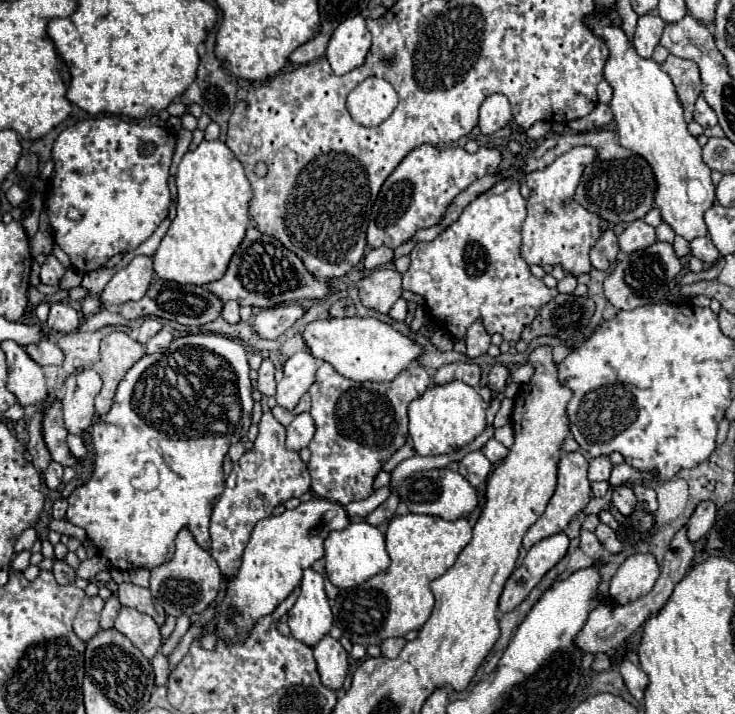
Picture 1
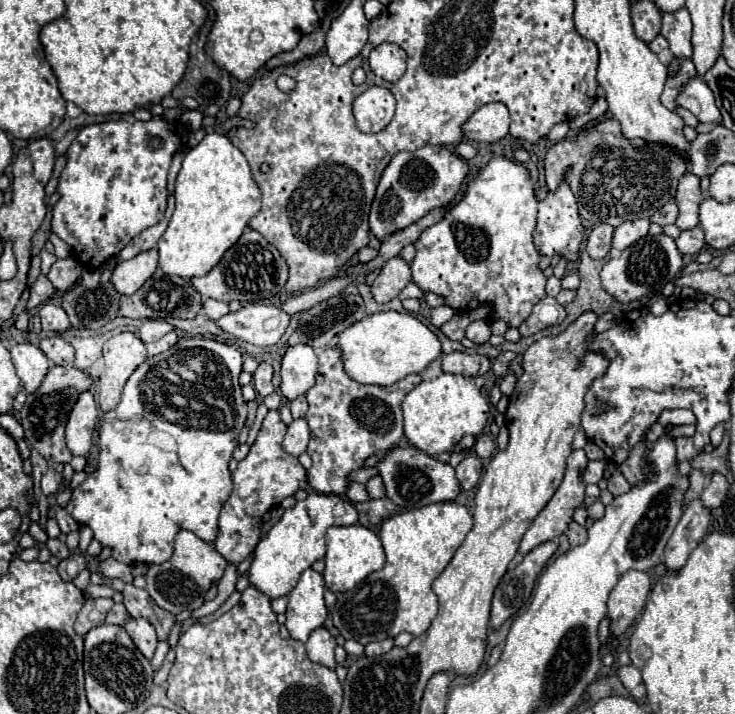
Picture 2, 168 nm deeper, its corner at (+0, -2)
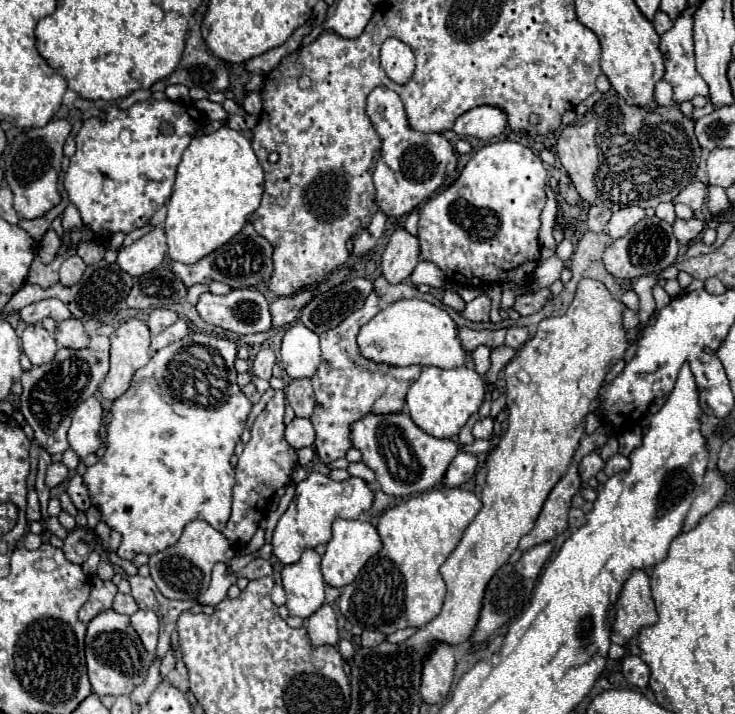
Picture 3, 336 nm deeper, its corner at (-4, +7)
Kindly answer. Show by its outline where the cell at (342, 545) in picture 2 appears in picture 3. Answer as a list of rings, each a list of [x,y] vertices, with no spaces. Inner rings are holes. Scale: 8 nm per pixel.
[[[338,518],[332,524],[332,540],[326,546],[326,554],[322,556],[322,574],[326,584],[342,588],[354,582],[358,572],[364,568],[364,564],[382,550],[382,540],[378,536],[376,526],[362,520],[344,520]]]

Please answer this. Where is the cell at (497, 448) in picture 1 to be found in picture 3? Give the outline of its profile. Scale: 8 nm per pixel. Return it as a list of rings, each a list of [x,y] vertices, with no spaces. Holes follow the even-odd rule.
[[[482,418],[482,420],[478,420],[478,422],[474,424],[472,434],[474,434],[476,440],[492,440],[492,436],[494,436],[494,422],[492,422],[492,418]]]

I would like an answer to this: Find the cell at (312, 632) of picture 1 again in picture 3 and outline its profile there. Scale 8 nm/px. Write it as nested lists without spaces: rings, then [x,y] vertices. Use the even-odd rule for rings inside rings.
[[[310,548],[304,550],[300,562],[282,568],[282,584],[290,616],[308,620],[324,604],[326,584],[320,570],[320,556]]]

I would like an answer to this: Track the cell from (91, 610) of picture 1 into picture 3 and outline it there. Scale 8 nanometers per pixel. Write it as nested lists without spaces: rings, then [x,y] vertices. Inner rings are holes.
[[[100,578],[92,580],[92,594],[88,598],[88,602],[80,608],[78,618],[88,624],[96,614],[112,608],[112,600],[116,596],[116,586],[112,582],[102,582]]]

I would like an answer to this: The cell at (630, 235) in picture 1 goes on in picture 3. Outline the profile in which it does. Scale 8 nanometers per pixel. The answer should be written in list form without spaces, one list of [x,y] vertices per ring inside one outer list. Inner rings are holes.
[[[628,206],[624,210],[618,210],[612,214],[608,222],[608,234],[612,238],[622,238],[634,224],[638,224],[644,218],[644,208],[640,206]]]

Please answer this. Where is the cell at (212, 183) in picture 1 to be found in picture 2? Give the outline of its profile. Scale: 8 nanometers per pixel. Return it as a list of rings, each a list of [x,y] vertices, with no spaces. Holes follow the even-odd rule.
[[[222,133],[206,135],[194,149],[188,151],[188,155],[182,161],[182,169],[178,171],[176,179],[176,209],[174,215],[164,231],[164,235],[158,239],[158,251],[160,251],[160,269],[166,275],[178,275],[178,277],[200,277],[206,275],[220,259],[222,255],[240,239],[244,227],[248,221],[260,211],[260,187],[252,179],[250,165],[242,151],[230,143],[230,139]]]

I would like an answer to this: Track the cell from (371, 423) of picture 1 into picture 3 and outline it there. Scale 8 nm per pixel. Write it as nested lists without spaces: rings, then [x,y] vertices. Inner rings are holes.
[[[372,292],[366,304],[352,312],[340,326],[320,334],[322,344],[322,364],[318,372],[312,376],[316,406],[310,416],[314,430],[316,430],[316,454],[322,464],[330,464],[338,458],[344,458],[346,452],[352,448],[352,424],[362,420],[364,416],[372,414],[398,414],[404,408],[404,398],[412,382],[420,376],[420,366],[406,366],[406,368],[392,368],[392,366],[376,366],[362,358],[356,336],[362,324],[374,318],[380,310],[380,298]]]

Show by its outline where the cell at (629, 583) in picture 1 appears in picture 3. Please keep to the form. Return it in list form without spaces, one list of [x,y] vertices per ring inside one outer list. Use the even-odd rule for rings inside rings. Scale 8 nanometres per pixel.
[[[634,570],[632,576],[624,582],[614,612],[616,620],[612,624],[610,640],[618,646],[624,646],[632,636],[640,632],[642,626],[656,622],[650,596],[650,580],[644,570]]]

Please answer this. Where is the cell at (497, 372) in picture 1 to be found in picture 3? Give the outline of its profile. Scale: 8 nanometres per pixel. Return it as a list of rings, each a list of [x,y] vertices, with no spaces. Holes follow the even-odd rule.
[[[514,326],[514,328],[508,328],[504,346],[510,346],[510,348],[514,348],[514,350],[520,350],[520,346],[522,346],[526,340],[528,340],[528,330],[526,330],[526,328],[520,328],[520,326]]]

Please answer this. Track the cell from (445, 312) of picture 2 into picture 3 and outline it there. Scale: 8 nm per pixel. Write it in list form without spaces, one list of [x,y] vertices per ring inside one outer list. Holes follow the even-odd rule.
[[[486,294],[474,298],[464,306],[464,310],[458,312],[462,318],[472,322],[490,322],[490,298]]]

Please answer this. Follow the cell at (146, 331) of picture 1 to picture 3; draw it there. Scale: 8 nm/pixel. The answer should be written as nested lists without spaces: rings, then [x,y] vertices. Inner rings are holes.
[[[158,308],[158,310],[152,310],[150,312],[150,318],[148,318],[148,328],[152,334],[160,334],[162,330],[166,330],[170,324],[174,324],[178,320],[178,314],[172,312],[172,310],[166,310],[166,308]]]

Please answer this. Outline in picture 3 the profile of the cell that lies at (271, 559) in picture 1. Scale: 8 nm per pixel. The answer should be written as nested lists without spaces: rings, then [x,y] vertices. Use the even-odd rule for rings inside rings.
[[[312,472],[306,478],[306,482],[300,482],[296,486],[296,494],[288,510],[276,524],[272,536],[272,556],[276,556],[278,564],[282,566],[296,564],[304,550],[330,542],[330,526],[336,518],[358,518],[362,512],[366,512],[372,506],[372,500],[374,500],[372,490],[360,478],[352,476],[350,480],[336,482],[330,476]]]

